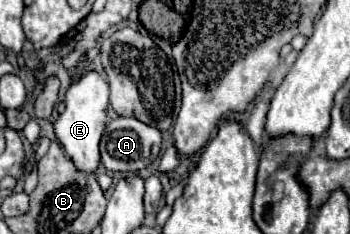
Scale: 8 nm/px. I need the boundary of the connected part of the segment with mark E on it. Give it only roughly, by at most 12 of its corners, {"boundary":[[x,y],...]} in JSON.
{"boundary":[[95,71],[67,89],[55,137],[77,171],[101,163],[109,87]]}

